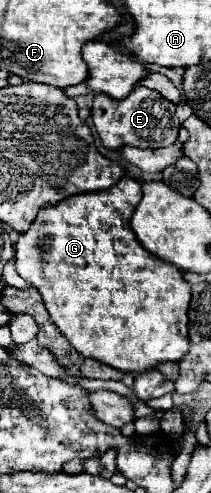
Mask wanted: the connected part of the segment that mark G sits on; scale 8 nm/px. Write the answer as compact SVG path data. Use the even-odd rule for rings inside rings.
M122 178L108 190L70 196L56 206L42 208L32 228L20 234L16 244L18 274L38 288L52 322L68 342L82 356L132 374L152 370L162 362L180 362L180 356L184 356L190 346L188 306L192 288L184 280L180 268L152 256L136 240L130 218L140 200L140 184L132 178Z

